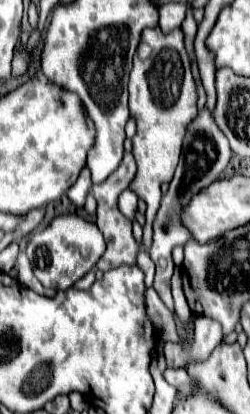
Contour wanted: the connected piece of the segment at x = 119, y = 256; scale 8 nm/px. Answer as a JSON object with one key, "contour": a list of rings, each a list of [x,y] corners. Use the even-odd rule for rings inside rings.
{"contour":[[[125,154],[121,166],[103,182],[103,184],[95,184],[93,186],[93,196],[97,200],[97,226],[107,242],[107,250],[105,254],[101,256],[101,260],[97,262],[97,268],[101,272],[107,272],[111,268],[117,268],[117,266],[123,266],[123,264],[135,264],[135,258],[141,250],[141,244],[133,238],[133,232],[131,232],[131,220],[125,218],[117,206],[117,200],[119,200],[119,194],[129,186],[131,178],[135,176],[135,160],[133,160],[133,154]]]}

